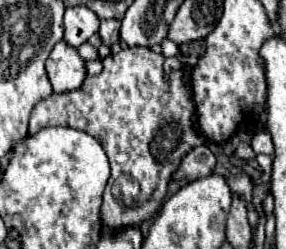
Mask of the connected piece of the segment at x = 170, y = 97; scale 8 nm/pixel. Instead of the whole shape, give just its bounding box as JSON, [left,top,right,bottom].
[28,47,204,229]

